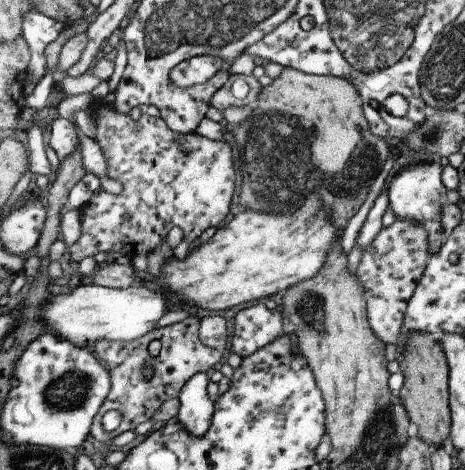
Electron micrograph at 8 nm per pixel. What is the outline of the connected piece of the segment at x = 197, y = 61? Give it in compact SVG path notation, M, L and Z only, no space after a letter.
M200 55L179 62L170 72L169 81L179 89L202 84L212 78L225 63L220 56Z

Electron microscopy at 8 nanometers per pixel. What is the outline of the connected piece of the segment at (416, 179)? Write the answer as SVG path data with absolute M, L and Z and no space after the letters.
M423 161L422 164L403 166L392 177L389 188L387 188L389 206L394 210L397 219L412 219L426 229L430 254L441 249L447 236L441 227L441 208L448 203L447 188L441 179L442 169L442 165L436 161Z

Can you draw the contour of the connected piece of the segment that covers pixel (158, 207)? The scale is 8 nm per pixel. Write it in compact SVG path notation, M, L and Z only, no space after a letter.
M92 98L92 108L90 108L90 110L93 111L96 119L96 136L94 140L103 150L103 156L107 162L107 176L112 178L112 180L118 180L118 182L122 184L122 192L118 195L111 194L100 186L92 193L87 204L82 206L82 211L80 213L81 233L79 239L70 246L71 259L79 263L81 260L84 260L84 258L88 258L88 256L95 257L100 253L123 252L130 258L130 260L132 260L132 258L139 252L148 253L153 251L158 244L166 241L168 232L170 232L170 229L174 228L174 226L182 228L184 231L183 238L187 240L190 247L195 246L199 242L200 235L206 228L210 228L210 226L220 226L222 220L224 220L224 218L228 216L228 212L230 212L230 202L232 202L232 196L234 196L234 184L236 184L234 168L232 167L232 148L224 140L213 141L197 132L189 133L188 135L174 132L173 130L170 130L170 127L162 117L153 117L145 113L140 117L139 121L136 121L132 119L129 114L116 111L114 104L111 107L103 105L104 101L104 99L97 101Z

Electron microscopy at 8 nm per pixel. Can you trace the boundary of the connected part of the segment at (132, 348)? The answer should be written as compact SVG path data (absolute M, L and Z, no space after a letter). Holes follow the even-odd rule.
M187 317L181 322L152 329L143 337L131 341L99 340L94 343L94 355L106 367L111 378L111 387L103 405L99 408L100 415L94 417L91 435L104 443L126 430L134 430L138 424L148 422L162 403L179 396L184 383L196 373L207 373L220 365L226 352L207 347L199 337L199 318ZM152 340L160 340L161 350L158 356L148 353L148 344ZM153 368L151 377L145 377L145 369ZM108 410L118 410L121 423L111 432L102 427L102 414Z

